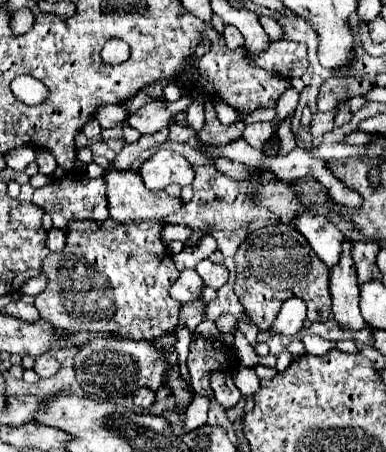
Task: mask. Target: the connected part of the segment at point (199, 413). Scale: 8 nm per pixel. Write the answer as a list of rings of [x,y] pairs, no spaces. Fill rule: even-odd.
[[[196,395],[190,403],[190,407],[186,409],[186,421],[184,421],[184,431],[192,431],[200,425],[206,423],[206,413],[208,413],[208,405],[210,405],[210,399],[208,397],[202,397],[202,395]]]

